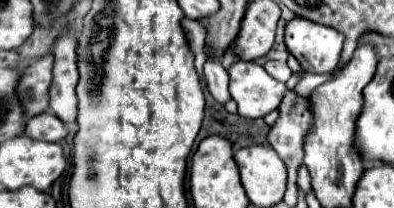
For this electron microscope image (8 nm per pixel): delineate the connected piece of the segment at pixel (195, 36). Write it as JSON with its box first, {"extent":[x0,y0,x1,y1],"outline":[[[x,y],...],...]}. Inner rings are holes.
{"extent":[181,17,207,77],"outline":[[[187,17],[181,21],[181,26],[187,35],[189,47],[195,53],[195,67],[200,77],[203,77],[203,65],[207,61],[207,56],[204,52],[204,42],[206,37],[206,30],[197,22]]]}

